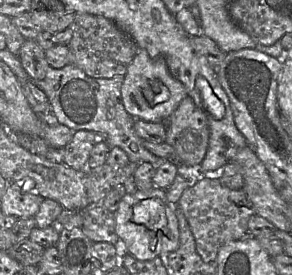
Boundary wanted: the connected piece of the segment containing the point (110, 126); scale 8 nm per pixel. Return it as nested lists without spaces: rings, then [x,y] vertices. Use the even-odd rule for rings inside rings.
[[[74,63],[63,68],[55,69],[48,67],[43,80],[36,81],[36,85],[45,92],[51,111],[59,124],[68,126],[74,131],[103,131],[107,134],[106,143],[110,148],[119,147],[123,149],[131,163],[150,163],[159,166],[167,161],[153,155],[148,151],[135,129],[133,118],[125,109],[121,97],[121,87],[124,76],[113,78],[94,78],[87,75]]]

